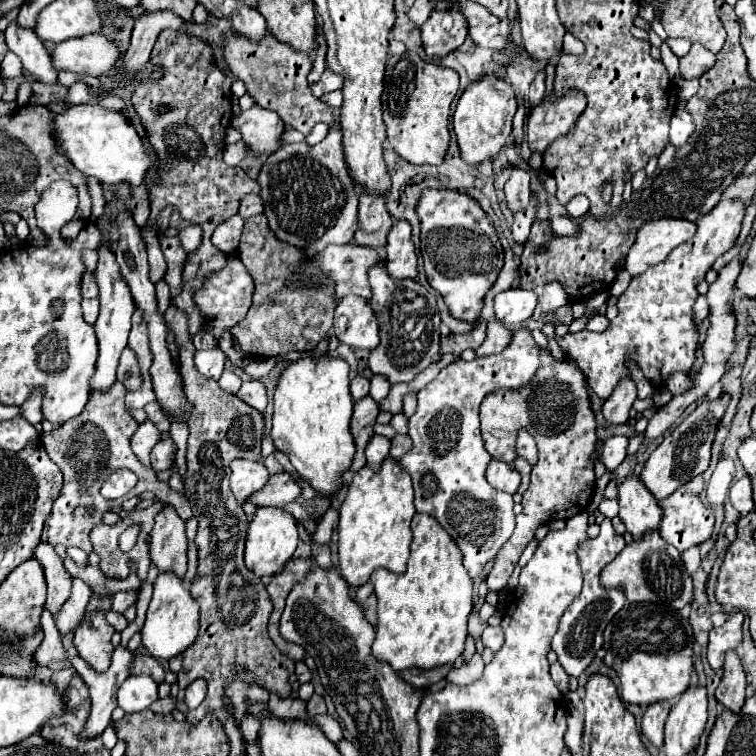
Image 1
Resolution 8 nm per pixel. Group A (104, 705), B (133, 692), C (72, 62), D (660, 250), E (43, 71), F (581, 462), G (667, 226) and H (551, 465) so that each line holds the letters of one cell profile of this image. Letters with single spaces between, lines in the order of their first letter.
A
B
C
D G
E
F H

